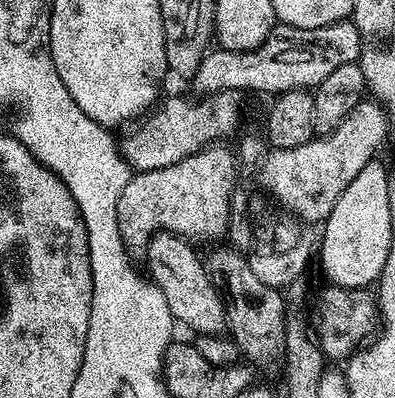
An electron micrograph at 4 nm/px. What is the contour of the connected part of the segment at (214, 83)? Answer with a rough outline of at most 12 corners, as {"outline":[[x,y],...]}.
{"outline":[[352,19],[205,53],[198,97],[312,90],[361,59]]}

